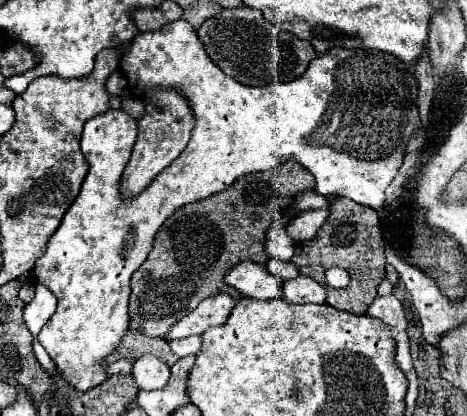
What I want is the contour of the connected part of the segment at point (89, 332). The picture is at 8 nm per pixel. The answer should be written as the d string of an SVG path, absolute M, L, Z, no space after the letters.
M179 18L155 32L137 34L131 50L123 56L121 70L129 74L131 86L145 88L145 94L155 86L171 86L181 90L181 94L189 98L197 124L183 154L159 172L147 190L139 192L132 200L121 200L121 174L137 140L137 120L125 110L109 108L107 112L85 122L81 150L89 163L89 174L77 200L65 212L59 228L47 242L45 254L33 267L33 280L39 280L39 284L51 290L57 298L57 310L39 332L39 342L63 372L63 378L79 390L89 390L107 380L101 360L109 356L129 332L129 278L151 252L153 238L161 224L177 208L223 192L243 174L265 172L281 162L295 160L315 176L319 194L327 196L329 192L335 192L379 210L385 204L385 188L391 184L403 162L407 140L421 124L415 104L415 76L407 70L407 66L403 66L403 62L399 62L399 58L377 50L331 48L325 54L319 54L303 76L283 84L251 88L223 74L223 70L205 54L195 30Z

